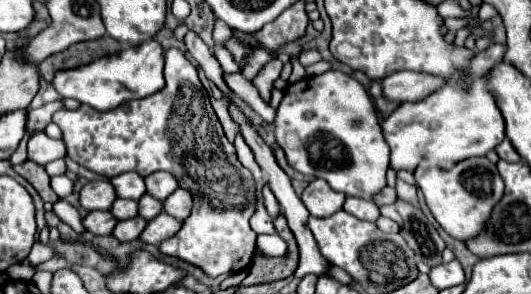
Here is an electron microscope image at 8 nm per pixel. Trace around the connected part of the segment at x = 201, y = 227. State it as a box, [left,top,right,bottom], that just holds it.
[52,48,256,278]

